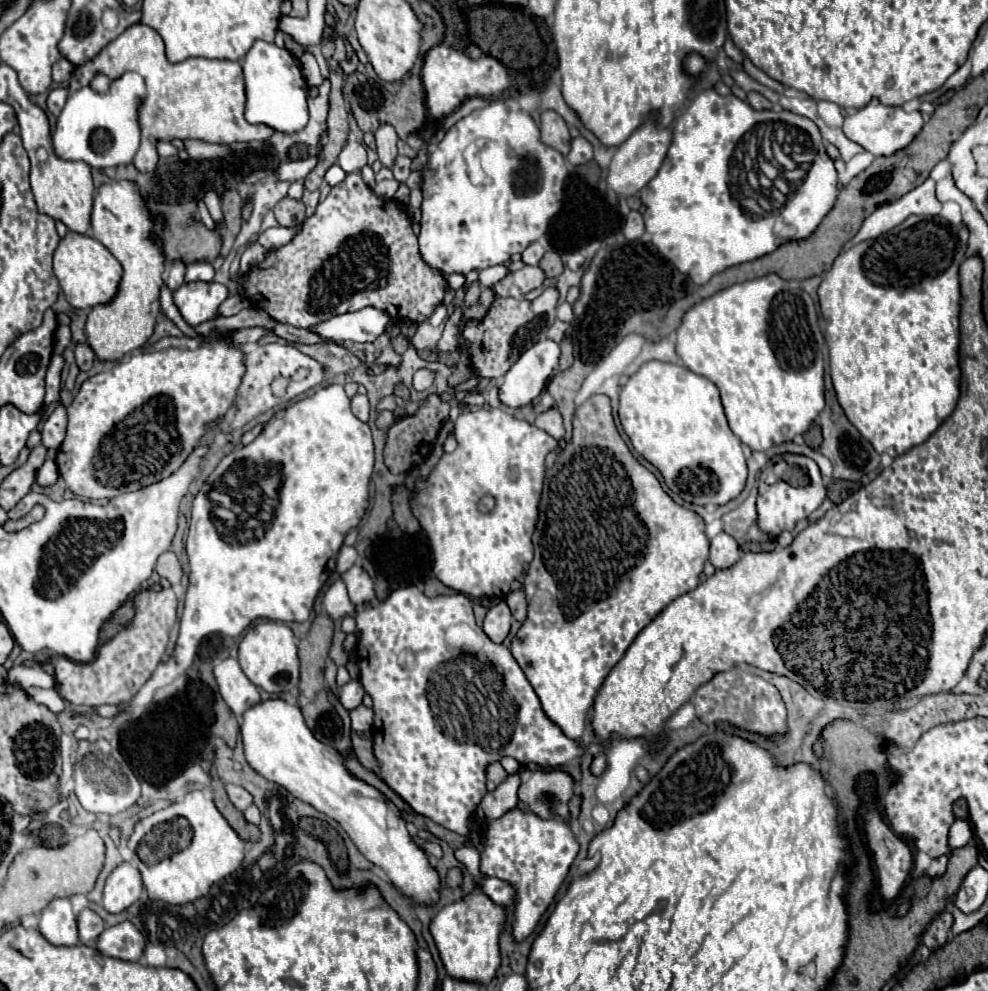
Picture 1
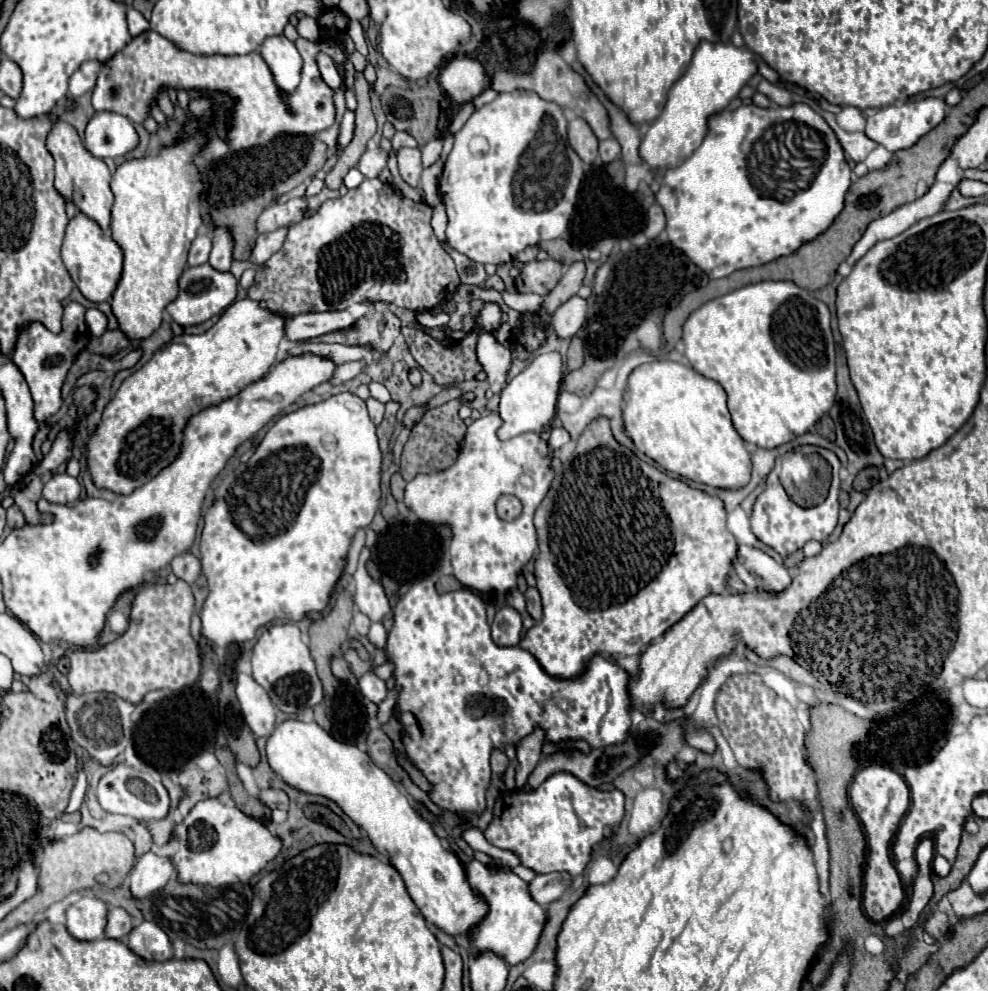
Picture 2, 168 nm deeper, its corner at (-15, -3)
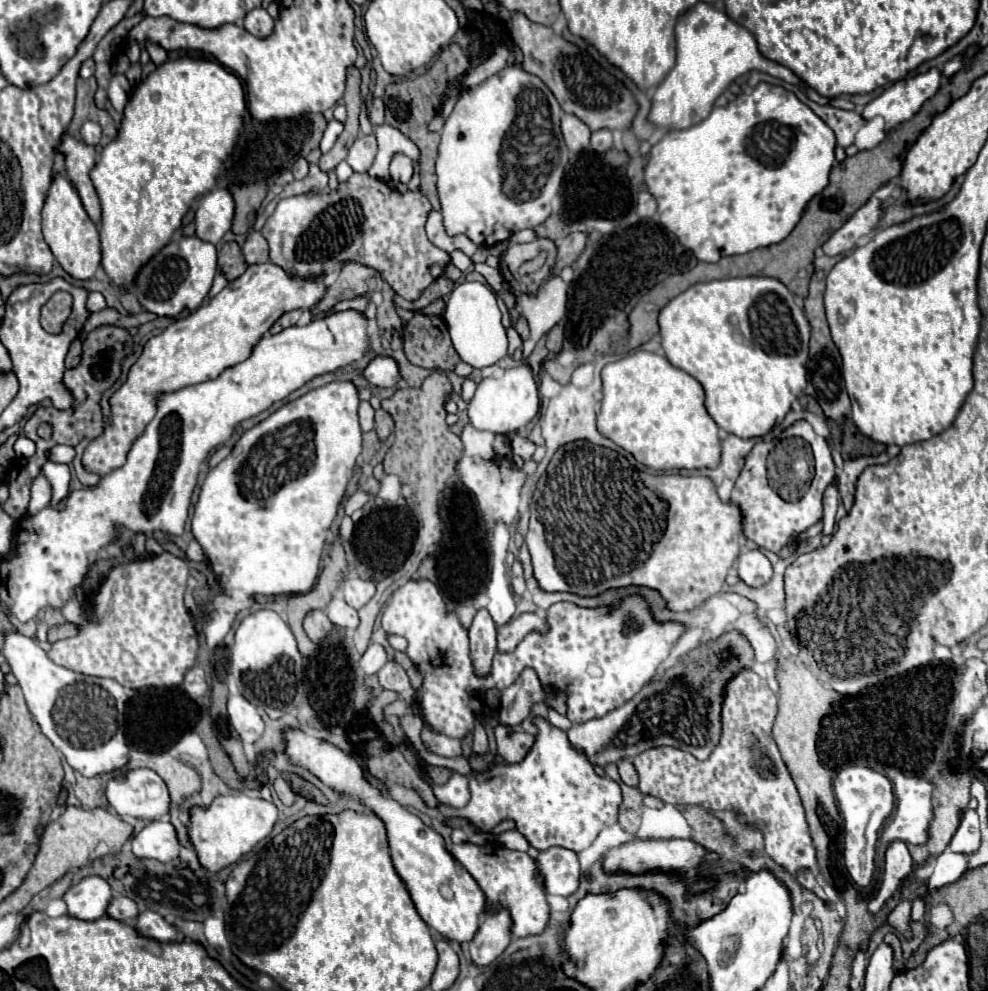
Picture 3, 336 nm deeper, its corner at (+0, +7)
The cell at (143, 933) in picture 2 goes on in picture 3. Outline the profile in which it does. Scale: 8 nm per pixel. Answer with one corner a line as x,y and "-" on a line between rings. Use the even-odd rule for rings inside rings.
143,911
139,913
139,919
137,919
137,931
145,937
153,937
161,943
169,943
169,941
175,941
179,937
179,931
175,925
167,923
159,913
155,911

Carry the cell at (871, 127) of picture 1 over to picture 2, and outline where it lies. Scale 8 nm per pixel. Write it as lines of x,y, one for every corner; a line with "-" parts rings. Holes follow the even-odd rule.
926,97
926,99
920,99
920,101
910,101
910,103
904,103
900,107
890,105
890,107
878,109
874,115
870,115
866,119
864,133
866,133
866,137
876,141
878,145
884,145
888,151
896,153
900,149
908,149
908,147
916,145
920,137
924,137
930,129
934,129
944,119
944,115
946,115
944,99
934,99
934,97

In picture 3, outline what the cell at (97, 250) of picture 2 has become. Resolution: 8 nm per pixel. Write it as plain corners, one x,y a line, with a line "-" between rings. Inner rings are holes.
65,173
53,175
41,217
43,217
43,237
51,247
55,259
61,263
61,267
75,279
91,279
101,263
99,231
85,213
81,197

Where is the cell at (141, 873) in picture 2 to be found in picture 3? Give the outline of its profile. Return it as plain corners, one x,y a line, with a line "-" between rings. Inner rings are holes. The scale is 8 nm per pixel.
153,821
131,839
133,853
137,857
149,857
159,861
173,861
179,855
177,831
171,821

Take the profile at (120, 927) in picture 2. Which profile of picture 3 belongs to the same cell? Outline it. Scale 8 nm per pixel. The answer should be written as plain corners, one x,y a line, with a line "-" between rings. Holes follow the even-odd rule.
117,895
111,899
111,903
107,907
107,915
113,919
119,919
119,921
125,921
127,925
135,925
139,909
137,909
137,903
133,899

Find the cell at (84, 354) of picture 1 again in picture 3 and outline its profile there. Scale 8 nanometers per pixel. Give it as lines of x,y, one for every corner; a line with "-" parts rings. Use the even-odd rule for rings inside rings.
107,307
107,309
103,309
103,311
97,311
97,313
93,313
93,315
89,317
89,321
86,321
79,336
81,339
84,339
84,336
93,331
95,327
115,325
115,323
119,321
119,317
121,317
121,313
119,313
117,309
113,309
113,307

